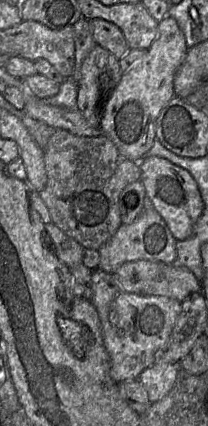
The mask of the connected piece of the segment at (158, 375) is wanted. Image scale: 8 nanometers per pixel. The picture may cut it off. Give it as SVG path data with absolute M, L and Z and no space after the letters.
M154 363L140 374L138 381L151 403L161 400L171 391L180 368L180 363Z

